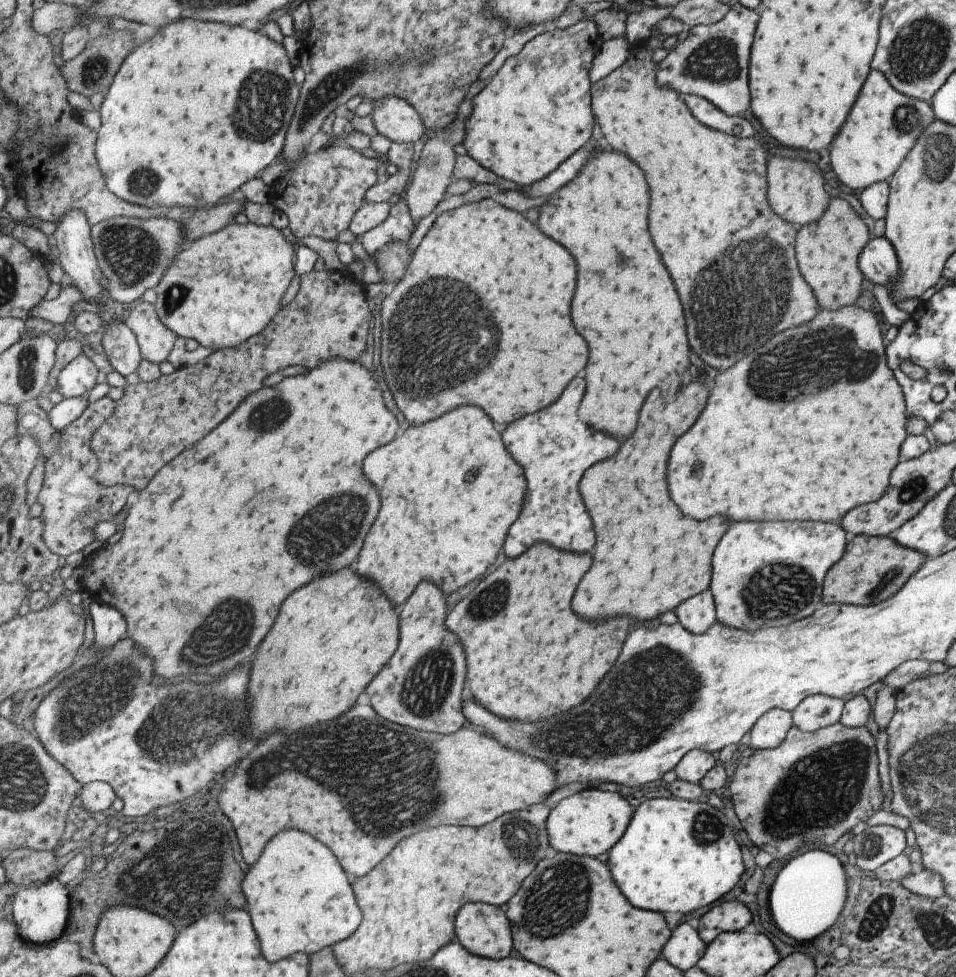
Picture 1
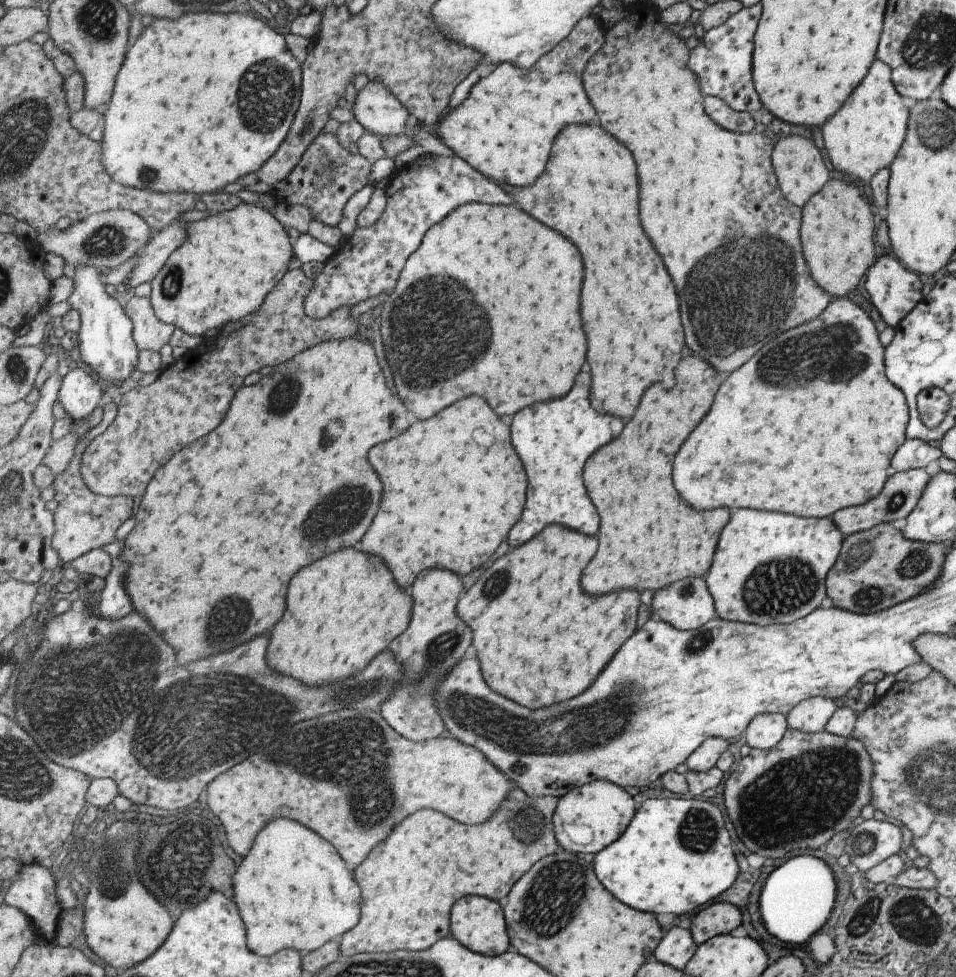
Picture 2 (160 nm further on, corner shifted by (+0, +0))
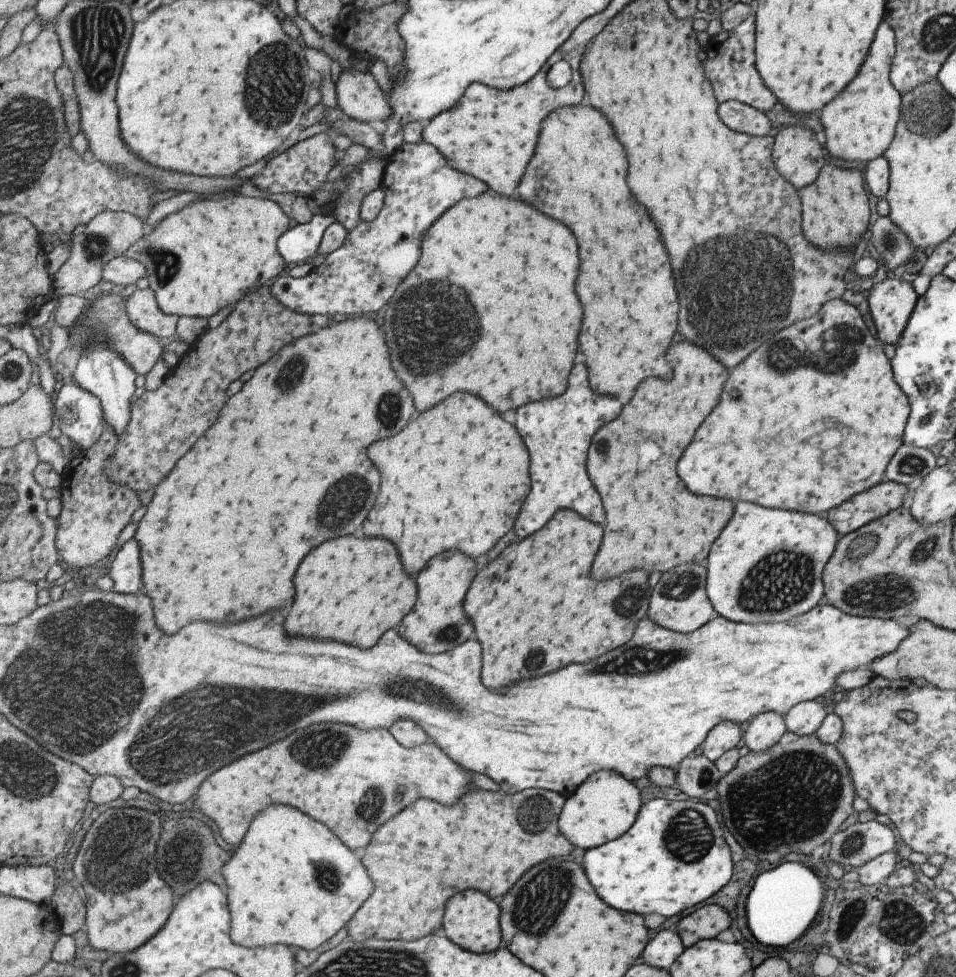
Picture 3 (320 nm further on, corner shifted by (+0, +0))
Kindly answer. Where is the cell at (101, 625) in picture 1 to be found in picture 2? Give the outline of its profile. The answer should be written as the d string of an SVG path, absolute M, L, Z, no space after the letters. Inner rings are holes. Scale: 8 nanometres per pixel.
M121 557L115 558L113 568L105 578L104 589L100 594L100 615L111 620L117 620L127 616L133 610L133 602L127 594L127 574L129 574L129 562Z

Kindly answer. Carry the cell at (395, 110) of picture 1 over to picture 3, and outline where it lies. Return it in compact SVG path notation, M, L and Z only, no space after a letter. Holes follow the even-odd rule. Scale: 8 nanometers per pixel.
M352 65L340 71L336 93L338 106L348 117L377 126L392 117L388 96L367 71L361 72Z

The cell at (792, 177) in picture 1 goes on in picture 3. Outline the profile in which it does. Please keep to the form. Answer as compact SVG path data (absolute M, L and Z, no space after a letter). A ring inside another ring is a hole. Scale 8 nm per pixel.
M787 125L784 126L775 136L772 144L771 153L775 168L778 173L793 185L795 190L799 190L802 186L811 184L819 169L824 165L823 149L815 139L815 133L811 129L803 126Z

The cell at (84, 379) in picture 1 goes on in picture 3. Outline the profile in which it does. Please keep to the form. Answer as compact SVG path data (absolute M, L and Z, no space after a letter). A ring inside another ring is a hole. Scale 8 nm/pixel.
M75 381L61 384L55 394L58 431L79 446L80 451L90 449L101 438L106 427L106 418L102 404L94 394L81 388Z

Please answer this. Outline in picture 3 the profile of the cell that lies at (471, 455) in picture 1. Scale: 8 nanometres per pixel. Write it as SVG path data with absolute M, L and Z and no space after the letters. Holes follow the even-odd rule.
M453 394L453 398L447 398L445 402L441 402L441 406L435 406L433 410L427 410L423 414L419 414L419 418L415 418L401 434L375 442L369 448L369 456L373 458L373 462L377 462L377 466L381 466L383 472L383 482L381 482L381 498L377 498L377 506L369 512L369 518L365 522L365 534L367 536L385 536L391 542L397 544L397 548L403 552L401 558L405 562L405 568L409 568L411 574L419 574L433 556L445 552L445 550L463 550L465 554L469 554L471 558L479 558L481 554L489 552L505 534L511 532L511 528L515 526L515 520L521 512L523 502L527 500L529 492L531 492L531 470L529 470L529 450L523 442L523 438L519 436L517 428L509 422L505 422L501 418L499 412L495 412L485 400L481 402L479 396L475 394Z

